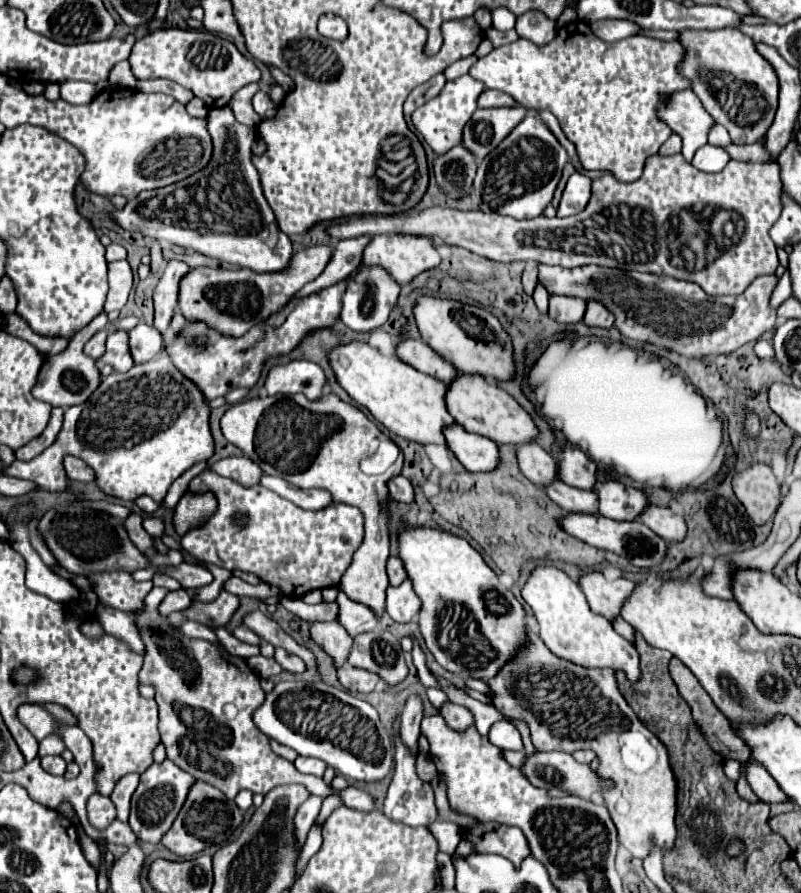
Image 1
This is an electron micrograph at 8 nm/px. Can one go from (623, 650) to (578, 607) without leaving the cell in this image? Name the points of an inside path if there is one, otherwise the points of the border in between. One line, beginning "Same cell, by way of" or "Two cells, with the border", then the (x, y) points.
Same cell, by way of (602, 633)

